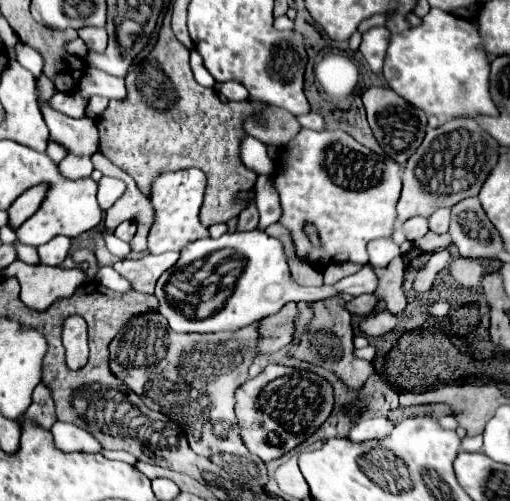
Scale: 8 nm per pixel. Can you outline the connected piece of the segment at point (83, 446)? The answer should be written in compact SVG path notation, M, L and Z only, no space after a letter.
M55 422L51 428L55 446L63 452L99 452L101 446L97 446L97 440L89 436L83 428L67 424L67 422Z

